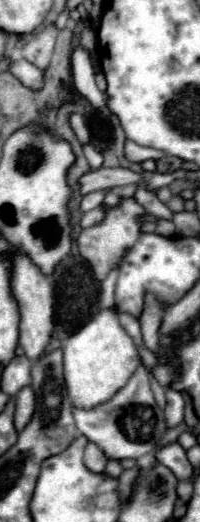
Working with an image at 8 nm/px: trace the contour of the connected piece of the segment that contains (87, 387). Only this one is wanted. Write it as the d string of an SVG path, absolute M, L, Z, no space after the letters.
M101 308L79 332L63 344L65 384L71 404L77 408L93 408L109 400L119 388L127 384L137 366L143 364L139 348L119 322L115 308Z

